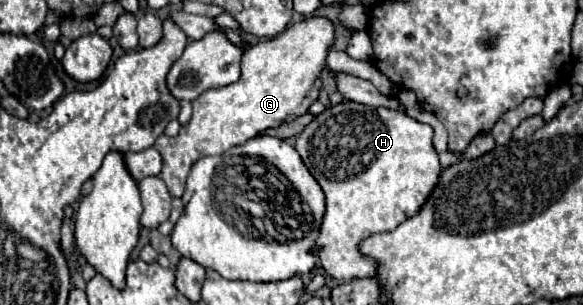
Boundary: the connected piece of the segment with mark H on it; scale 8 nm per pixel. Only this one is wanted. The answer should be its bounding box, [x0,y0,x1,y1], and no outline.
[295,102,443,280]

